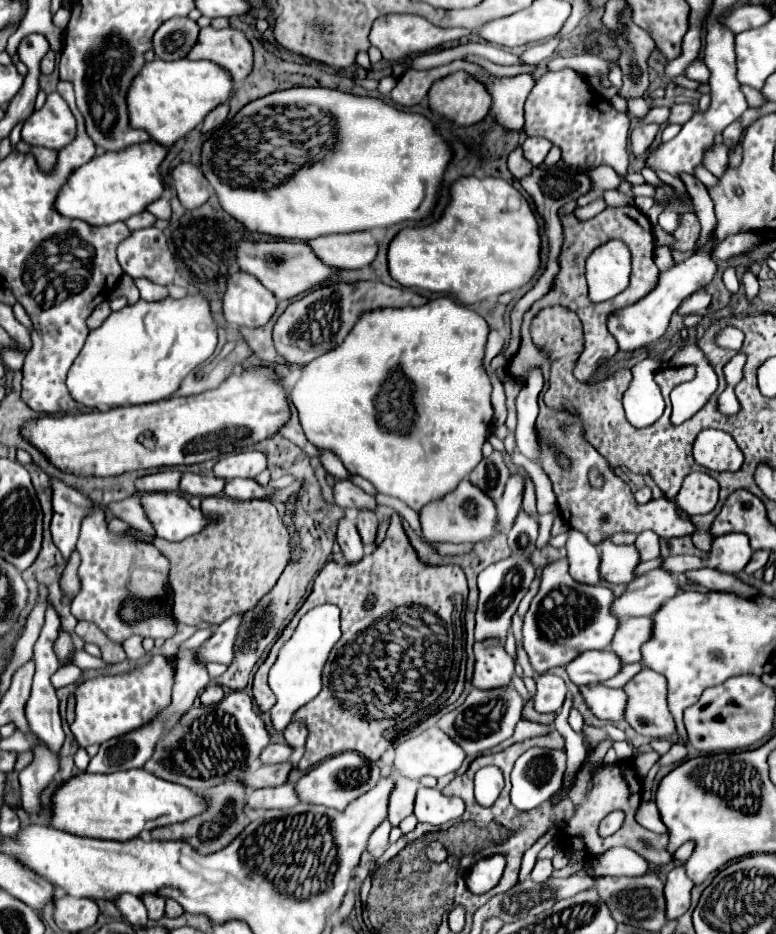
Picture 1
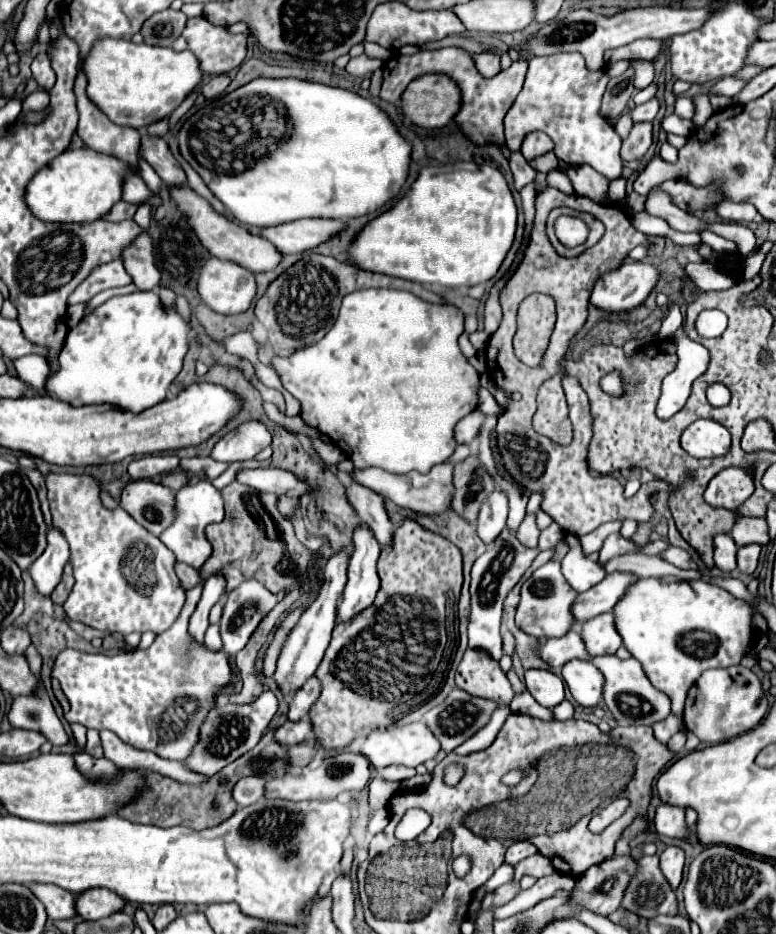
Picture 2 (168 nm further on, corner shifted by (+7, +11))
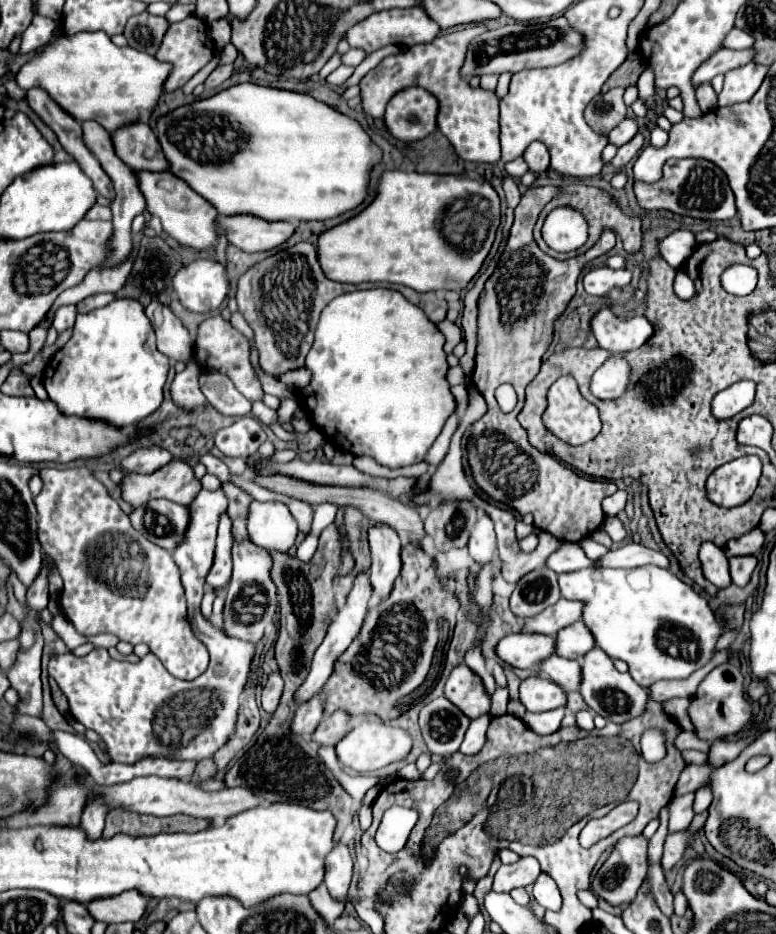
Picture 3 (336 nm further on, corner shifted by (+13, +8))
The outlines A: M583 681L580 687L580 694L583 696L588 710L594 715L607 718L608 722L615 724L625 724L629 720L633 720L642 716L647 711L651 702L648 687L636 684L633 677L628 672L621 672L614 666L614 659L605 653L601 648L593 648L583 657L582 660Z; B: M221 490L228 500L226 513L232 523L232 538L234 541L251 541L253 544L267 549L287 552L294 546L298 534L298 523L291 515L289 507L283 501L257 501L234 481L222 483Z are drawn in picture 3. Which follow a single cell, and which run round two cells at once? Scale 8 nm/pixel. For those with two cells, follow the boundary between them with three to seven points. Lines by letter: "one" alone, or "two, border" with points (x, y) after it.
A: one
B: two, border (253, 498), (249, 505), (249, 517), (246, 523), (246, 530), (250, 540)

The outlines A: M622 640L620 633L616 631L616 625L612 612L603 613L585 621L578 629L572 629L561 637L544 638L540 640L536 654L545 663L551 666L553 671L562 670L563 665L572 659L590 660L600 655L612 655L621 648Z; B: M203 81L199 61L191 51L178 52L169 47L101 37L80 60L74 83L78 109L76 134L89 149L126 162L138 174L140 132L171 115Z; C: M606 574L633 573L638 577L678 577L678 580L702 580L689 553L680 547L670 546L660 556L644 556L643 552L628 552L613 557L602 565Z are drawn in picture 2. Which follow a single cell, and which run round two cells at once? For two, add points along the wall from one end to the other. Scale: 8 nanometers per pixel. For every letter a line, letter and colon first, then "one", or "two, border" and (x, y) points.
A: two, border (578, 628), (584, 649), (591, 658)
B: two, border (79, 68), (86, 81), (84, 87), (86, 96), (116, 124), (131, 126), (139, 132)
C: two, border (660, 555), (674, 566), (696, 570)

